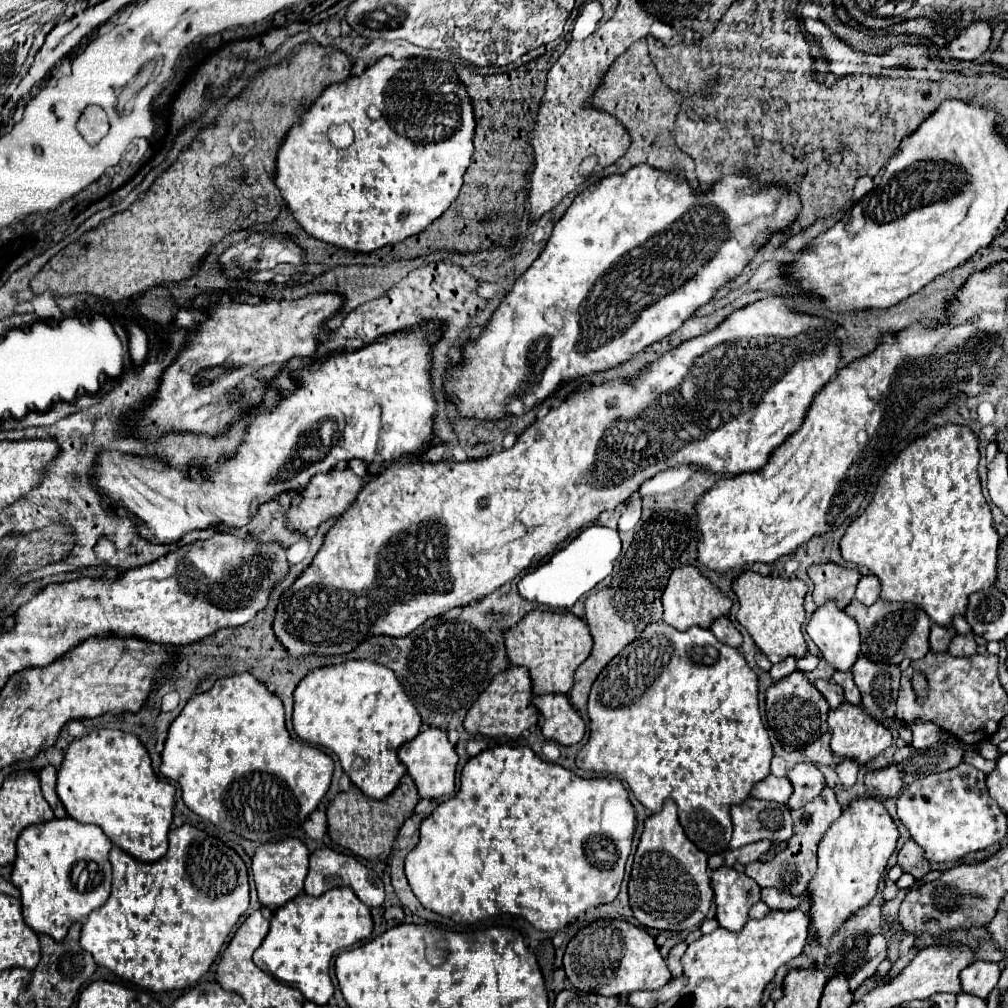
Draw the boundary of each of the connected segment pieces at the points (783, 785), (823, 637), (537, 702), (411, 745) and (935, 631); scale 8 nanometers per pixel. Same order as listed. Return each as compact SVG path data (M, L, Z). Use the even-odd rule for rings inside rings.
M769 775L767 779L763 779L761 783L753 785L751 795L763 801L777 801L777 803L787 803L791 797L791 783L787 777L775 777Z
M833 599L817 607L805 629L833 669L847 671L853 667L859 657L859 629Z
M551 693L533 697L533 705L543 717L543 735L559 745L575 745L585 735L585 721L571 707L567 695Z
M429 727L425 731L421 731L413 741L407 741L405 745L401 745L399 759L407 767L407 773L411 775L411 779L415 781L415 785L419 789L419 797L437 799L443 795L453 795L457 753L455 753L453 745L449 743L445 731L441 731L437 727Z
M937 623L931 625L929 643L931 643L931 649L933 649L933 651L947 651L951 639L953 639L953 631L951 631L949 627L941 627L941 625L937 625Z

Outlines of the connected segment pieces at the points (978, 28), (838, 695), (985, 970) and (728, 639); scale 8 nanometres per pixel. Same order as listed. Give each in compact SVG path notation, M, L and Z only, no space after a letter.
M977 21L969 25L961 35L949 45L949 57L959 61L975 61L979 55L987 51L991 41L991 27L985 21Z
M817 679L815 683L813 683L821 693L823 693L823 697L827 699L827 703L831 705L831 709L837 709L843 701L845 701L845 697L843 697L843 689L841 689L841 685L837 685L837 683L833 683L831 679L827 681L827 679Z
M975 961L973 965L961 971L961 991L987 999L999 981L999 975L1001 975L1001 969L997 963Z
M719 617L717 621L713 621L713 625L711 625L709 629L713 631L713 635L715 635L721 643L725 643L725 645L729 645L729 647L739 647L741 641L743 641L741 633L733 627L733 623L731 623L727 617Z

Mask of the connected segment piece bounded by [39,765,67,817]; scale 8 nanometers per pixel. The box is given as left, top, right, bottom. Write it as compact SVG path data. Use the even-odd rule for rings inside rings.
M47 765L47 767L41 769L39 777L41 777L41 791L43 791L43 797L45 797L45 801L51 805L55 817L65 817L67 811L65 811L65 807L61 805L61 801L59 801L59 797L57 797L57 793L55 793L57 769L55 769L53 765Z

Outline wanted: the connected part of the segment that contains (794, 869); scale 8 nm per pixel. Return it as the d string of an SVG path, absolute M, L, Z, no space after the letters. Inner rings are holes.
M827 787L809 805L803 805L801 809L791 809L791 813L793 813L793 837L787 841L787 849L767 863L761 861L749 863L745 867L745 875L755 879L759 887L779 887L793 895L801 895L817 869L817 845L825 835L825 831L829 829L829 825L841 815L841 805L837 803L833 789Z

